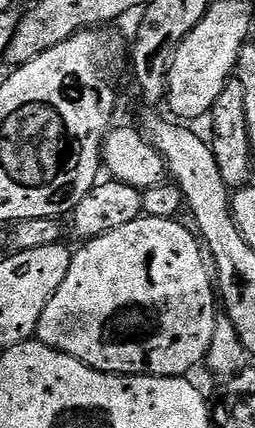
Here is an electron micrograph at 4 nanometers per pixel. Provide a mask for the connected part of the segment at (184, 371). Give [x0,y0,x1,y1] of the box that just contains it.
[36,215,218,377]

